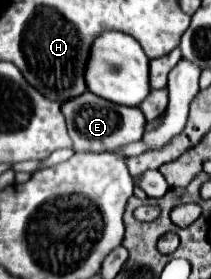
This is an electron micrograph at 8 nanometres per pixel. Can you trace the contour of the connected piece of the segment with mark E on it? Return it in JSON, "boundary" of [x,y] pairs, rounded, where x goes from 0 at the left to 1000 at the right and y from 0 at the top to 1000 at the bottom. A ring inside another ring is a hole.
{"boundary":[[[427,326],[389,333],[379,348],[341,348],[341,362],[303,362],[284,384],[313,419],[322,484],[351,505],[360,541],[445,541],[445,548],[531,541],[531,534],[559,534],[578,520],[673,498],[692,427],[654,384],[597,384],[597,376],[531,369],[512,355],[455,348]]]}

